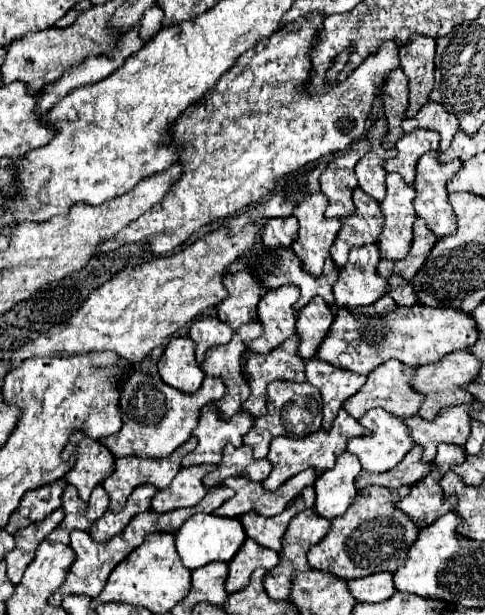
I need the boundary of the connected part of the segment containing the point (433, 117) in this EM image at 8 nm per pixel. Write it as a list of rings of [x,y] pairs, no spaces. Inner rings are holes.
[[[428,101],[416,117],[402,121],[404,133],[410,133],[414,129],[432,129],[440,133],[440,151],[446,151],[452,143],[454,133],[458,131],[458,123],[454,115],[448,115],[448,111],[440,103]]]

